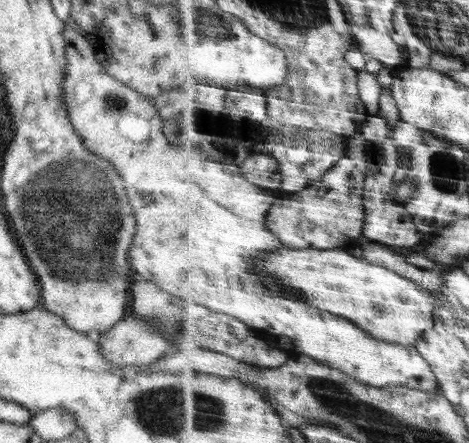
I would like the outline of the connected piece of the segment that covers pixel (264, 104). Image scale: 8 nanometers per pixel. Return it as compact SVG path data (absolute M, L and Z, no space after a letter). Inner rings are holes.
M242 85L229 88L224 118L264 121L269 117L269 108L265 89Z

